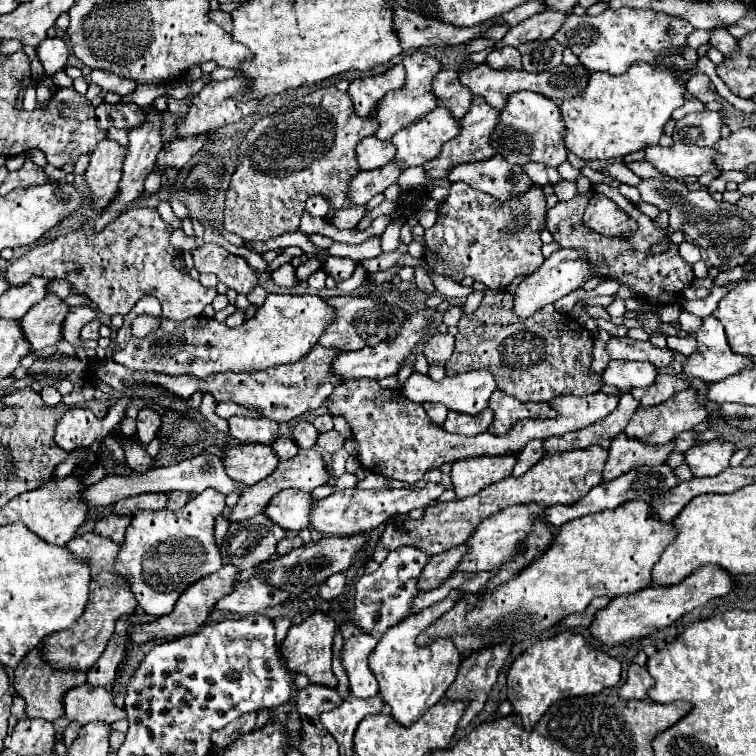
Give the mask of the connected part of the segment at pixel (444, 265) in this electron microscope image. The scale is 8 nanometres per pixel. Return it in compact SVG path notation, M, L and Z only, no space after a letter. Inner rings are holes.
M454 182L450 186L448 198L442 202L438 210L436 224L424 232L424 258L428 260L430 254L432 268L438 274L448 276L456 282L460 282L464 276L472 276L476 282L482 282L490 290L506 290L516 276L532 274L544 262L544 256L540 252L542 248L540 230L546 228L544 216L546 200L542 188L538 186L530 188L520 200L500 202L488 194L472 194L472 188L464 182Z

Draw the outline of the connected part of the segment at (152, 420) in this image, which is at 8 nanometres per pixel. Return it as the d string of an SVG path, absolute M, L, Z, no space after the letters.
M142 408L138 414L138 438L148 444L158 436L158 430L162 426L162 416L156 410Z

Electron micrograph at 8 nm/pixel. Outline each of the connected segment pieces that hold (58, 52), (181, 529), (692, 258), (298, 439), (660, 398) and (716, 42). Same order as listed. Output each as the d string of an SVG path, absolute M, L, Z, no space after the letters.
M60 36L46 38L40 48L36 48L36 56L44 66L44 74L52 78L56 72L66 68L68 62L68 46Z
M206 488L182 510L146 510L132 518L116 556L114 572L130 584L138 606L146 614L164 616L172 612L178 596L190 584L222 568L220 550L214 540L214 518L224 510L224 506L224 494L214 488Z
M684 242L680 244L680 256L688 262L688 264L696 264L702 256L700 256L700 248L698 246L692 246L690 242Z
M296 422L292 426L292 440L298 448L312 448L316 444L318 432L310 422Z
M660 374L652 386L632 388L630 394L640 402L642 408L648 408L648 406L656 406L656 404L668 400L670 396L674 396L676 392L682 392L682 390L688 390L688 388L690 388L688 380L668 376L668 374Z
M718 26L718 28L712 30L708 42L710 42L716 50L720 50L722 54L730 54L730 52L736 48L736 44L734 44L736 38L730 36L730 34L726 32L726 28L722 28L722 26Z

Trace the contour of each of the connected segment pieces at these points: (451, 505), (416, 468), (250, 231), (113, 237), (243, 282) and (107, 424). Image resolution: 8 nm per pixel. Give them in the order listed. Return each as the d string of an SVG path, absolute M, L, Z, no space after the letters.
M590 446L588 450L572 450L572 452L564 452L564 454L544 456L536 466L532 466L520 478L510 476L464 500L432 504L426 508L426 512L420 520L404 520L400 526L386 524L386 530L380 536L380 540L372 552L372 560L376 560L380 564L380 562L384 562L388 552L402 548L402 546L420 548L422 552L428 552L428 556L450 550L454 546L464 544L464 540L474 532L476 524L480 524L484 518L500 512L508 506L538 504L538 506L548 508L554 504L572 504L572 502L580 500L584 494L588 494L592 486L598 486L602 482L602 468L604 468L606 458L608 458L608 452L600 446Z
M348 380L338 384L328 396L328 414L342 416L350 424L352 438L356 440L360 452L360 466L368 472L382 474L394 480L416 484L424 478L430 468L440 468L446 462L458 462L472 456L504 456L504 452L520 452L530 440L546 440L552 436L562 436L568 432L582 430L604 416L608 416L618 406L618 396L596 392L590 396L556 396L550 400L556 410L556 418L536 418L520 420L512 426L508 436L494 436L482 432L476 436L458 436L444 432L442 426L436 426L424 412L422 404L406 400L398 390L386 390L376 380Z
M320 88L308 96L292 100L276 114L258 120L240 144L238 166L226 192L224 228L244 240L270 240L286 232L294 232L298 230L304 202L312 194L328 196L334 210L350 208L350 204L346 202L346 190L350 180L358 174L356 146L362 138L372 136L376 128L378 122L374 118L356 116L348 92L340 92L336 88Z
M130 208L124 210L102 232L84 236L84 232L70 232L56 240L30 248L24 256L14 260L4 272L4 280L16 288L28 284L32 276L42 276L50 282L66 280L72 294L84 294L96 310L106 316L126 316L142 296L156 296L162 304L162 314L172 320L186 320L200 316L218 294L216 288L204 288L190 274L174 268L178 252L170 246L168 238L172 226L168 226L156 208Z
M202 244L196 250L192 250L192 256L194 268L200 274L212 272L218 276L222 284L234 288L236 292L248 294L258 282L256 272L248 266L248 262L242 256L234 256L218 244Z
M124 396L118 398L112 408L108 410L106 418L100 420L92 416L92 412L84 408L66 410L66 414L60 418L56 426L56 446L64 448L64 452L72 452L78 448L90 448L94 442L100 442L114 430L114 426L120 422L122 416L126 416L126 406L132 402L132 398Z

